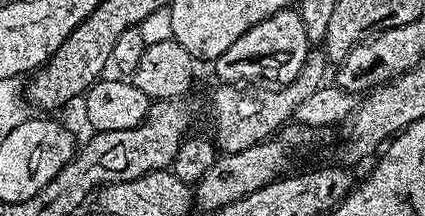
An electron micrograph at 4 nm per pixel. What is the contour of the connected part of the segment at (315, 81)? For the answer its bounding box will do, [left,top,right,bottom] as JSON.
[212,48,330,154]

